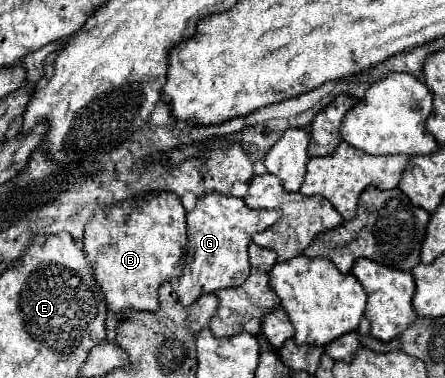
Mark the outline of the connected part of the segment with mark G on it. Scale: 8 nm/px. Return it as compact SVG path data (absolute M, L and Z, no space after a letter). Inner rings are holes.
M205 194L197 200L195 208L187 212L187 246L189 246L189 258L185 260L185 270L179 280L177 280L177 294L179 302L183 306L191 306L201 294L205 292L217 292L221 288L229 286L241 286L247 276L249 276L249 256L247 256L247 246L251 242L251 236L255 232L263 232L269 226L273 226L281 218L279 210L251 210L245 206L241 198L235 196L225 196L225 194Z

